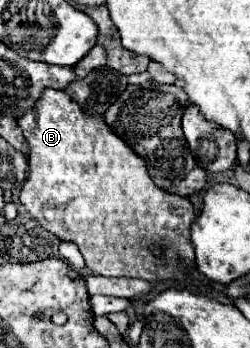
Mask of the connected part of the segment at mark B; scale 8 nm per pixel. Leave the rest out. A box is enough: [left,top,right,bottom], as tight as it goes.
[18,88,196,282]

